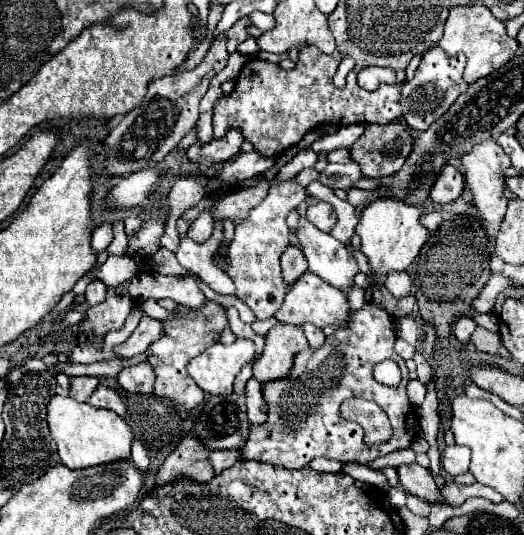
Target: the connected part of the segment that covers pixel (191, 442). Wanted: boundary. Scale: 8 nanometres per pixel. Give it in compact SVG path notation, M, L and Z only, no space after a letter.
M184 436L178 448L164 460L162 468L156 474L154 486L164 486L170 480L192 480L208 482L212 480L212 466L208 464L208 450L192 436Z

